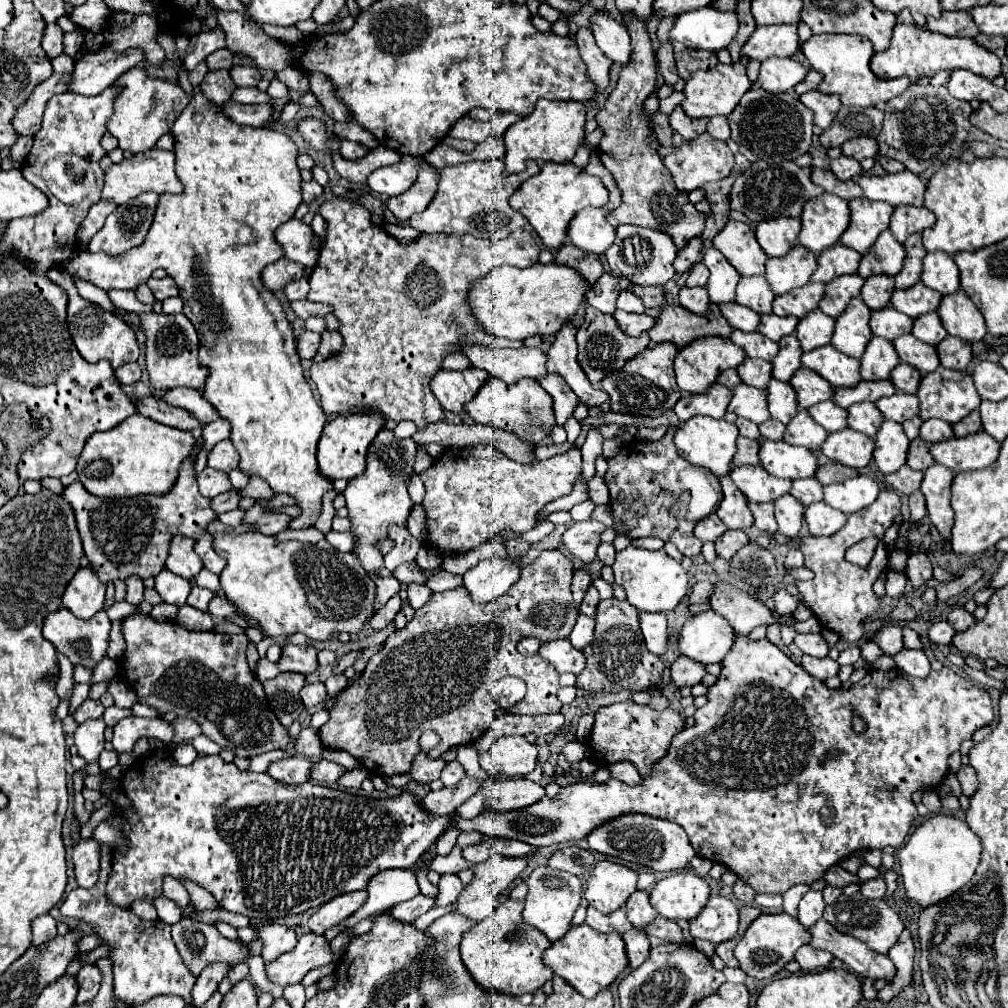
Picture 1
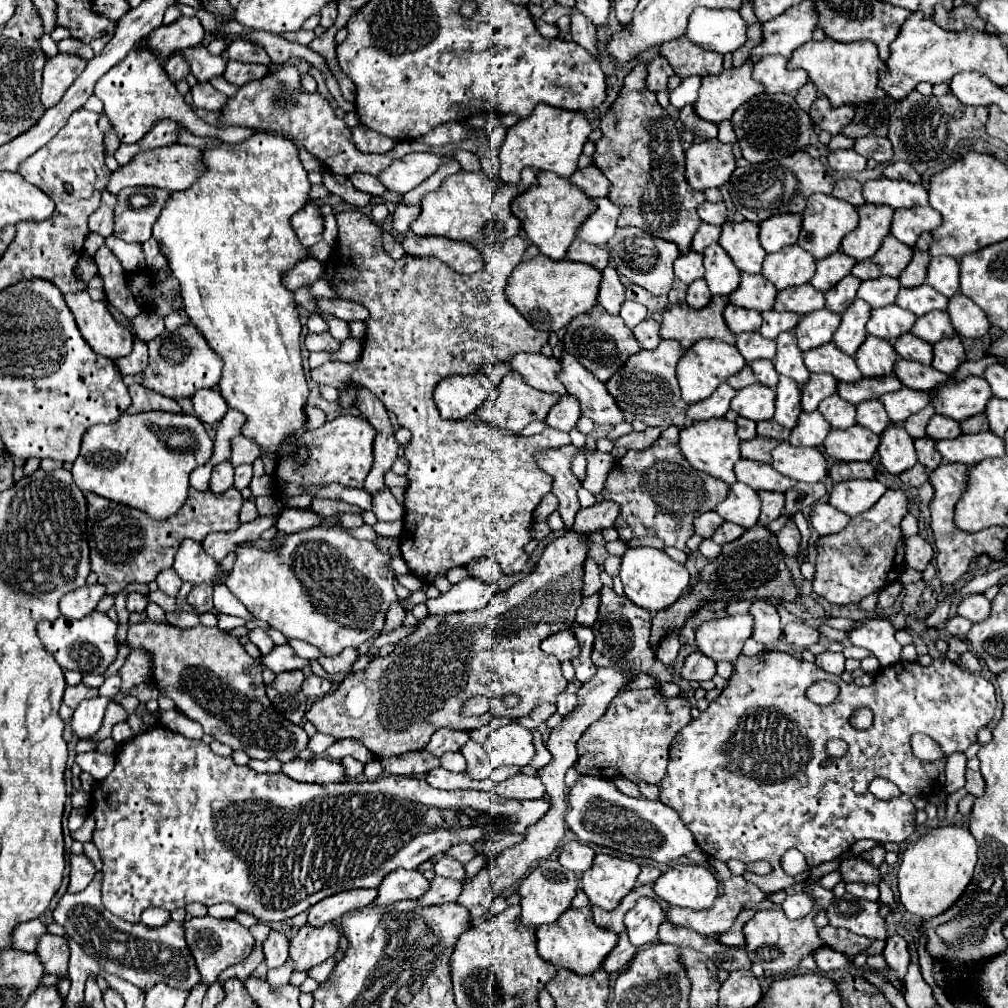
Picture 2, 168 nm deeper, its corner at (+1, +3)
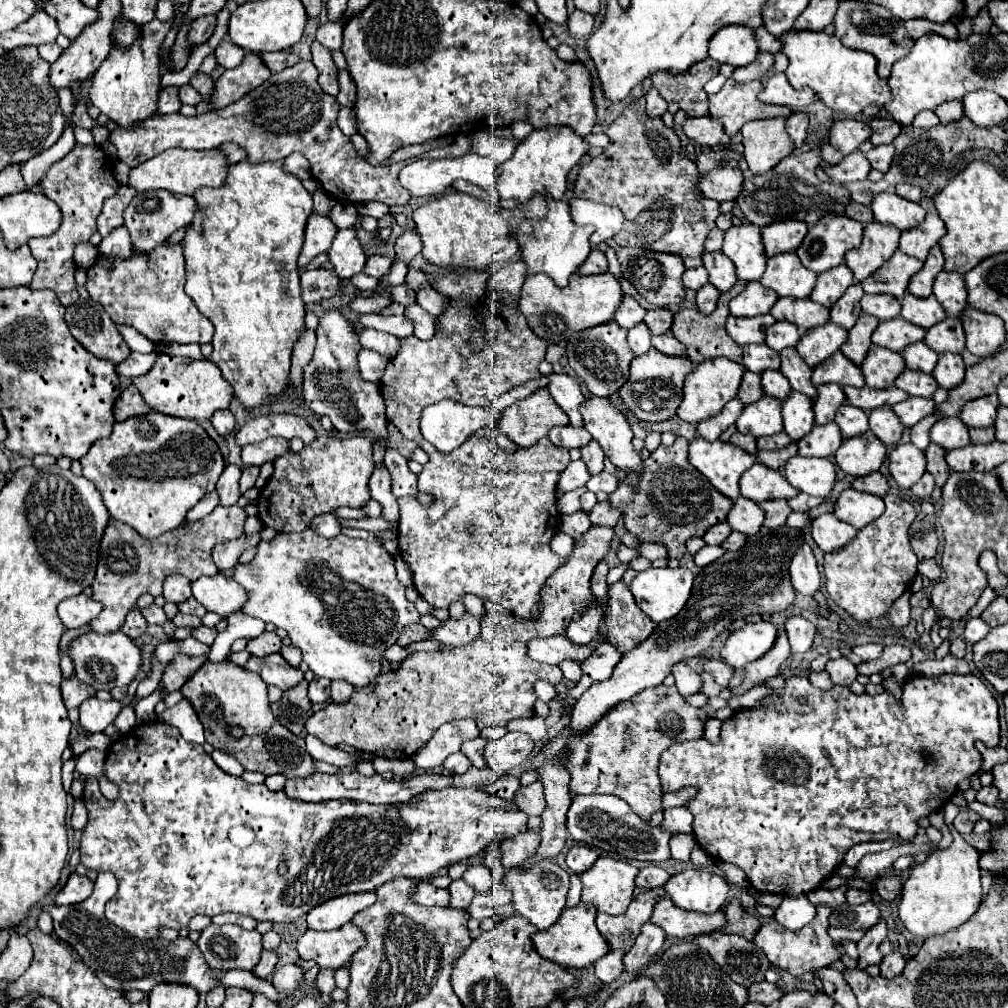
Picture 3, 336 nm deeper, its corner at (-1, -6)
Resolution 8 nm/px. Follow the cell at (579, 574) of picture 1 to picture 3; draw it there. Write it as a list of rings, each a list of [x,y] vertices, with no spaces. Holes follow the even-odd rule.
[[[600,562],[600,564],[594,568],[594,574],[592,574],[592,594],[594,594],[598,600],[606,598],[606,592],[608,592],[606,574],[608,574],[608,566],[606,566],[606,562]]]

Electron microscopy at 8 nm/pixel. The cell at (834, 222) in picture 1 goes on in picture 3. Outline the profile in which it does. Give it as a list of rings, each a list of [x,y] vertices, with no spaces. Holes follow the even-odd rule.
[[[824,214],[800,244],[796,254],[816,274],[844,262],[844,254],[862,242],[862,224],[846,214]]]

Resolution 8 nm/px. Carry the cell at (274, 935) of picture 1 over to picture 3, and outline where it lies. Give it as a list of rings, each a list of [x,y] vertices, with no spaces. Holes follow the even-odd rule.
[[[284,964],[272,974],[272,984],[278,990],[292,990],[292,986],[296,986],[296,982],[300,982],[302,976],[304,972],[296,964]]]

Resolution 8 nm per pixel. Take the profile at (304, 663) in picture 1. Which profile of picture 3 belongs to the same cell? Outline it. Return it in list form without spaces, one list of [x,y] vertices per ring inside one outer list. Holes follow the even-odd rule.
[[[278,652],[276,654],[270,654],[266,658],[252,656],[246,662],[246,668],[252,670],[252,672],[256,672],[256,674],[260,674],[266,684],[274,684],[274,686],[278,686],[282,690],[288,690],[288,688],[296,686],[304,678],[302,670],[290,666],[282,658],[282,654],[278,654]]]

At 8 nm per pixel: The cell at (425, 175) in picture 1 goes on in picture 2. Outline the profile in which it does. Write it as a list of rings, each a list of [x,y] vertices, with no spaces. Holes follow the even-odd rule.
[[[402,201],[396,203],[396,213],[394,213],[394,231],[398,235],[406,235],[410,231],[410,223],[416,221],[420,215],[420,207],[418,205],[404,205]]]

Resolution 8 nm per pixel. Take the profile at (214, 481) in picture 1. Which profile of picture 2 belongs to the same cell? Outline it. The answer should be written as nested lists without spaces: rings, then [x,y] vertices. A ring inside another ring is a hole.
[[[226,461],[226,463],[220,463],[212,469],[212,479],[210,479],[210,491],[214,493],[224,493],[232,487],[232,481],[234,481],[234,467]]]

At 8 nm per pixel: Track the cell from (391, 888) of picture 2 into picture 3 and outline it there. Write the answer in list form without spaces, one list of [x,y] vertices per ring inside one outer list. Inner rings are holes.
[[[428,880],[418,882],[414,892],[410,894],[412,902],[420,906],[448,906],[448,890],[440,890],[432,886]]]

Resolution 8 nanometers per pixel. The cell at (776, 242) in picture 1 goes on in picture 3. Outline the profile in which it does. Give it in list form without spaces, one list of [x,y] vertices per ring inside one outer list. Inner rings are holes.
[[[788,220],[774,222],[772,226],[762,228],[762,242],[766,248],[766,256],[776,256],[784,252],[794,252],[806,236],[806,224]]]

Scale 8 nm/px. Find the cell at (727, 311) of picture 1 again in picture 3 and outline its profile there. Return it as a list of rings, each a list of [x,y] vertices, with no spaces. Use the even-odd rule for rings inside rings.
[[[762,314],[762,316],[756,316],[756,318],[736,318],[736,316],[728,316],[726,332],[740,346],[758,344],[758,342],[764,342],[764,332],[774,322],[776,320],[770,314]]]

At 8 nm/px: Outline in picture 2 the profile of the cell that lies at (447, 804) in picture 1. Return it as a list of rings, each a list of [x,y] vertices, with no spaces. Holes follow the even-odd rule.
[[[472,739],[462,747],[462,755],[466,757],[468,761],[468,769],[466,773],[470,773],[474,779],[482,781],[482,779],[488,779],[492,775],[492,765],[486,757],[486,751],[480,743],[474,743]]]

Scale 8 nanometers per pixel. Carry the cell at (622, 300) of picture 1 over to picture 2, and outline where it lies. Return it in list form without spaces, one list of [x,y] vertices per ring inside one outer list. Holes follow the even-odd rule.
[[[626,301],[626,303],[622,305],[620,317],[624,319],[626,327],[634,329],[634,325],[638,325],[638,323],[642,323],[642,321],[648,319],[648,311],[646,311],[644,305],[640,305],[640,303],[636,303],[636,301]]]

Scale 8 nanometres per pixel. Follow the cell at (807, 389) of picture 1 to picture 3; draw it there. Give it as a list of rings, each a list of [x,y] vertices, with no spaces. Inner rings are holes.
[[[822,384],[816,390],[818,396],[814,398],[814,420],[816,424],[826,424],[834,420],[838,406],[844,404],[844,392],[838,384]]]

